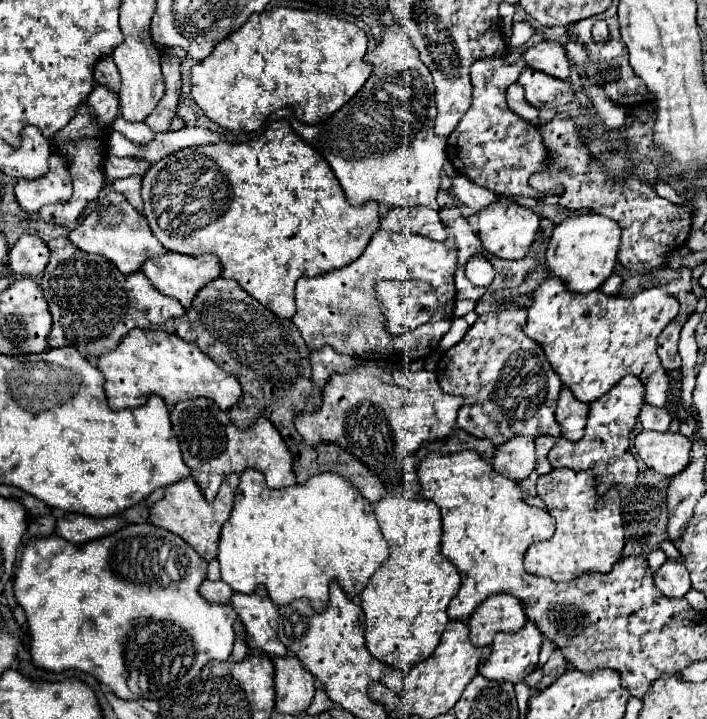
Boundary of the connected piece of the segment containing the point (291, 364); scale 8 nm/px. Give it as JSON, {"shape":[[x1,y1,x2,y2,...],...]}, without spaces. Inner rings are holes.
{"shape":[[217,278,195,296,185,316,175,318,175,330,179,338,195,342,219,368,239,380,243,400,229,410,229,418,237,428,251,428,259,416,271,420,295,458,297,484,305,484,313,474,335,472,347,478,371,504,385,496,385,484,349,452,339,446,309,446,295,430,293,416,297,412,317,412,321,408,321,390,311,380,311,350,291,320,277,318,233,280]]}

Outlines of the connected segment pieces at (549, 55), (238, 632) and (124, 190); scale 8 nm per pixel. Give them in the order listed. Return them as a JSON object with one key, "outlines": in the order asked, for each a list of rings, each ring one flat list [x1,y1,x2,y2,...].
{"outlines":[[[543,40,537,46,529,48,523,54,523,60,529,68,545,72,545,74,559,78,559,80,567,80,571,74,563,46,553,40]],[[241,620,235,622,235,644,233,644,233,652,231,652,231,660,233,662,241,662,247,656,247,644,245,644,245,626,241,624]],[[129,176,129,178,123,178,123,180,115,180,113,182,113,190,121,192,129,204,135,208,135,210,143,210,143,200,141,200,141,176]]]}

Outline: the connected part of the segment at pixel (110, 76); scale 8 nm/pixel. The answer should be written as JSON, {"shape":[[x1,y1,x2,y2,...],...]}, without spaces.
{"shape":[[111,56,103,58,97,66,95,66,95,82,99,86,105,86,109,88,111,92,117,92,119,94,119,88,121,88,121,76,117,72,117,66,113,62]]}

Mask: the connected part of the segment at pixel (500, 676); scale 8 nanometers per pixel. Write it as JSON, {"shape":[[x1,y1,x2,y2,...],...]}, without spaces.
{"shape":[[533,622,515,634,497,634,491,656,481,664,479,674,497,682,521,682,537,668,543,636]]}

